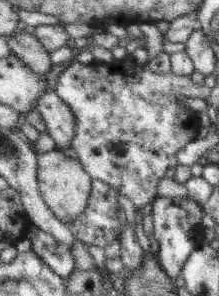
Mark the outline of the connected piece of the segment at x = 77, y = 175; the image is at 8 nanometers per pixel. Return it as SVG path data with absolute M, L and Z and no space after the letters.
M59 150L38 154L38 190L47 206L67 227L73 222L73 218L81 216L83 210L87 208L91 183L92 179L89 178L78 160L71 159Z

